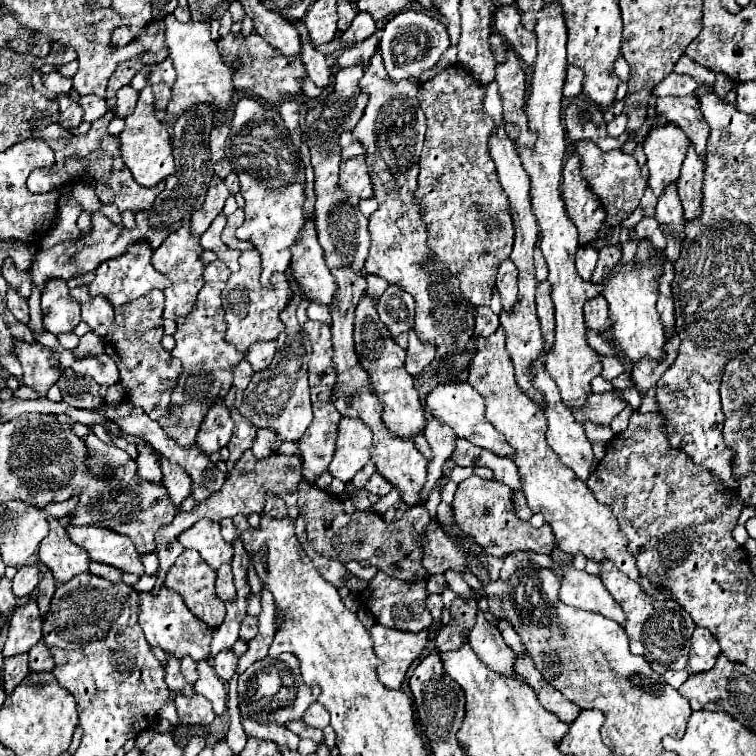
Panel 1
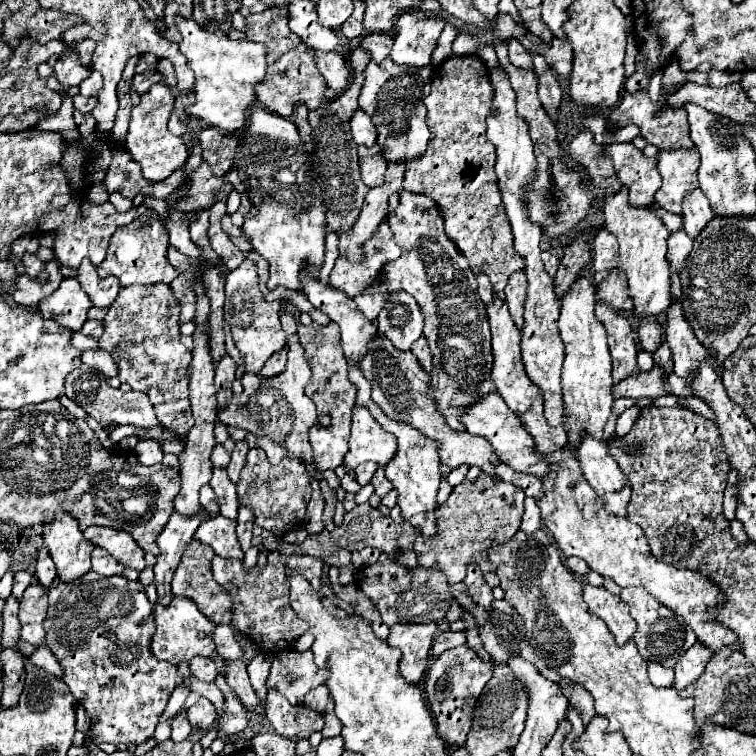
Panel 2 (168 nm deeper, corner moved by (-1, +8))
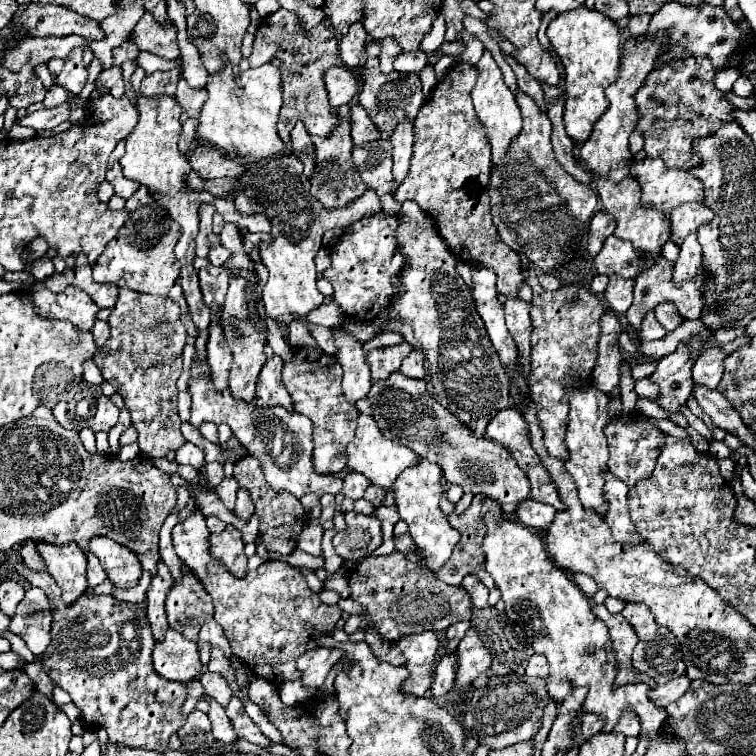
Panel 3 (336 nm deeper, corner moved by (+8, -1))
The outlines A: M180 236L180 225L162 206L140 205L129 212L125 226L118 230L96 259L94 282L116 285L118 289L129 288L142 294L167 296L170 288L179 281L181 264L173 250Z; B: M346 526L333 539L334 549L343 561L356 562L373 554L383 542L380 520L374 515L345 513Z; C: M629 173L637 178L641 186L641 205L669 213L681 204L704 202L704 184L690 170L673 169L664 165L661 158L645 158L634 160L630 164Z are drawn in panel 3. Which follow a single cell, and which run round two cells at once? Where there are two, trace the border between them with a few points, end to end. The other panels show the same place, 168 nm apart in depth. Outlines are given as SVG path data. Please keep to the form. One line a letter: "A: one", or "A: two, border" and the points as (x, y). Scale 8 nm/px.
A: one
B: one
C: one

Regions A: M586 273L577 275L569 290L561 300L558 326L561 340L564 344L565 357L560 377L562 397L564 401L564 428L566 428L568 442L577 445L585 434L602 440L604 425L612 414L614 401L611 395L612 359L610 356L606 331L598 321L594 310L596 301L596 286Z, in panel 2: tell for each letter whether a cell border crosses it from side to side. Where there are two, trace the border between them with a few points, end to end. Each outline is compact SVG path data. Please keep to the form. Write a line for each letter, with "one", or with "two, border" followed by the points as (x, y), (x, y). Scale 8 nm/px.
A: one

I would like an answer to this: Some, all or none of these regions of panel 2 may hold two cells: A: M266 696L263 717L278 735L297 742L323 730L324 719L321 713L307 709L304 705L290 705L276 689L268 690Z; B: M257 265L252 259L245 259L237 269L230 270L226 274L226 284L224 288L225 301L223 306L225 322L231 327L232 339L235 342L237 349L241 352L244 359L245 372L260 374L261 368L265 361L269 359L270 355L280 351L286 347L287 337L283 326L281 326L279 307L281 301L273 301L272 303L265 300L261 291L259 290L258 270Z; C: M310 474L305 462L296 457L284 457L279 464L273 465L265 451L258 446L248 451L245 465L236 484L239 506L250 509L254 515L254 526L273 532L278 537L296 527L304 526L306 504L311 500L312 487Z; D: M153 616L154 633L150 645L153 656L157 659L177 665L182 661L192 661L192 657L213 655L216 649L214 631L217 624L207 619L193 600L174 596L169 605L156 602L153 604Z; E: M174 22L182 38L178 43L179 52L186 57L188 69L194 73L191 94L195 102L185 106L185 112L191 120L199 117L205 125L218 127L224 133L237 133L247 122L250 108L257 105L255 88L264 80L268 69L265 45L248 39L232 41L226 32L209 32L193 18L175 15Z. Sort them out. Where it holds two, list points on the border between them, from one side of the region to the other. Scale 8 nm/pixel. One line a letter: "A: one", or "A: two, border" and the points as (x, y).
A: one
B: one
C: one
D: one
E: one

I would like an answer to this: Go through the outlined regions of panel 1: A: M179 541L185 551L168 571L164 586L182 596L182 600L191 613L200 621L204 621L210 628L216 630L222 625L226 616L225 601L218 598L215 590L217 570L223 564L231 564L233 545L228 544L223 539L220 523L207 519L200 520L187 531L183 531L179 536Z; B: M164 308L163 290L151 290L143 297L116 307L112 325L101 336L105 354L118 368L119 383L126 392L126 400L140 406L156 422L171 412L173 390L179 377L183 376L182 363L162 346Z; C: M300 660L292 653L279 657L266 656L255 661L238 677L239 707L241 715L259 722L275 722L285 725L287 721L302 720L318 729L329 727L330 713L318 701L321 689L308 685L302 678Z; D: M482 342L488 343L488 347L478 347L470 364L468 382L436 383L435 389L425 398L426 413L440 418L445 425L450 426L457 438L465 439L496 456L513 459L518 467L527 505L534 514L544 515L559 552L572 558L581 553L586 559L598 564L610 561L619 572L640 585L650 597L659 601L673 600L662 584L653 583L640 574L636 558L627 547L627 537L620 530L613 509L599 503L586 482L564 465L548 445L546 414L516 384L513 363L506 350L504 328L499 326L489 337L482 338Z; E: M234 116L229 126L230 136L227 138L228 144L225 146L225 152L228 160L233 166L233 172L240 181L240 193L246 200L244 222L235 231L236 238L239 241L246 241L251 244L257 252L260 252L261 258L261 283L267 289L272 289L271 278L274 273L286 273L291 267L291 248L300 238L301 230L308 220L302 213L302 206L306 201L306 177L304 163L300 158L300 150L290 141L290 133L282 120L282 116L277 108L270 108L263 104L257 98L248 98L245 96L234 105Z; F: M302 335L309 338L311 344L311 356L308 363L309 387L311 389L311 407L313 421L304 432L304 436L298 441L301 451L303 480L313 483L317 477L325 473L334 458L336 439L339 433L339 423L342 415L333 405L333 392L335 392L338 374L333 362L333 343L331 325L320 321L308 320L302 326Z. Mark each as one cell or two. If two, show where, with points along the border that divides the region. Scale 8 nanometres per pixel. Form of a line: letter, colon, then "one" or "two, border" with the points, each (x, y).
A: two, border (185, 549), (194, 549), (208, 565), (216, 570)
B: one
C: two, border (317, 700), (303, 712), (302, 719)
D: two, border (466, 382), (483, 399), (484, 415), (504, 435), (505, 440), (515, 450), (514, 458)
E: one
F: one

